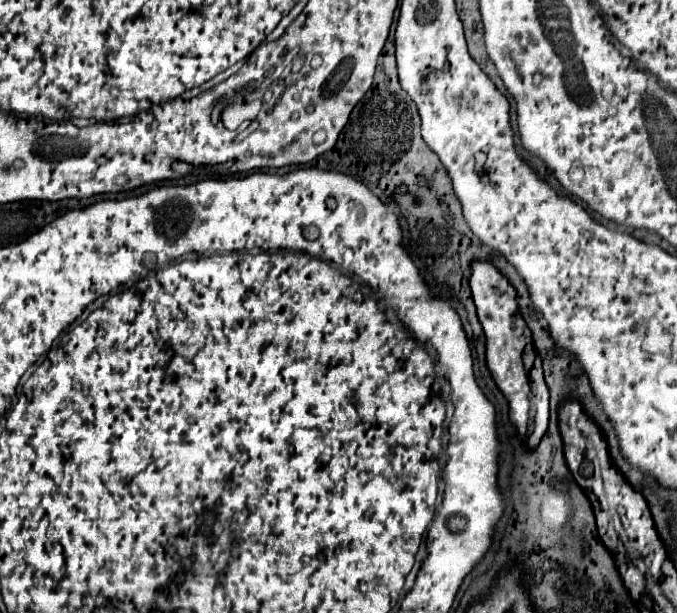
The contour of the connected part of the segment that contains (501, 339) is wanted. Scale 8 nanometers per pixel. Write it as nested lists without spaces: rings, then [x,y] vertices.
[[[476,260],[470,264],[470,270],[472,298],[486,334],[486,364],[494,382],[510,402],[510,422],[534,448],[548,428],[548,388],[542,374],[542,360],[532,344],[532,332],[518,312],[516,290],[508,284],[506,276],[502,276],[502,272],[498,272],[490,262]]]

